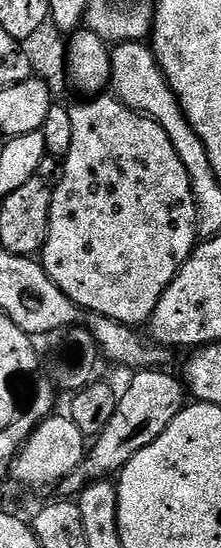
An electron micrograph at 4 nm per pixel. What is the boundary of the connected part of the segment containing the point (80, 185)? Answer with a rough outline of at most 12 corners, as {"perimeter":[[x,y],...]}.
{"perimeter":[[69,106],[39,261],[141,328],[199,241],[171,136]]}

